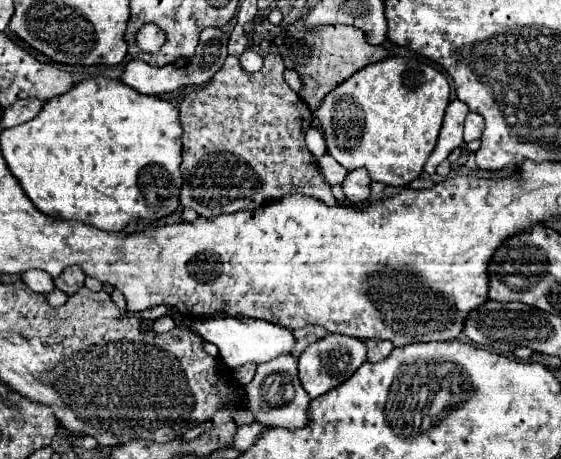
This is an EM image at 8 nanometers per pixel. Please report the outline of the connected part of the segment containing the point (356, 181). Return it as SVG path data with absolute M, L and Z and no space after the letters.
M357 168L357 170L351 170L345 180L343 180L343 194L355 202L355 204L361 204L369 198L369 174L365 172L365 168Z

